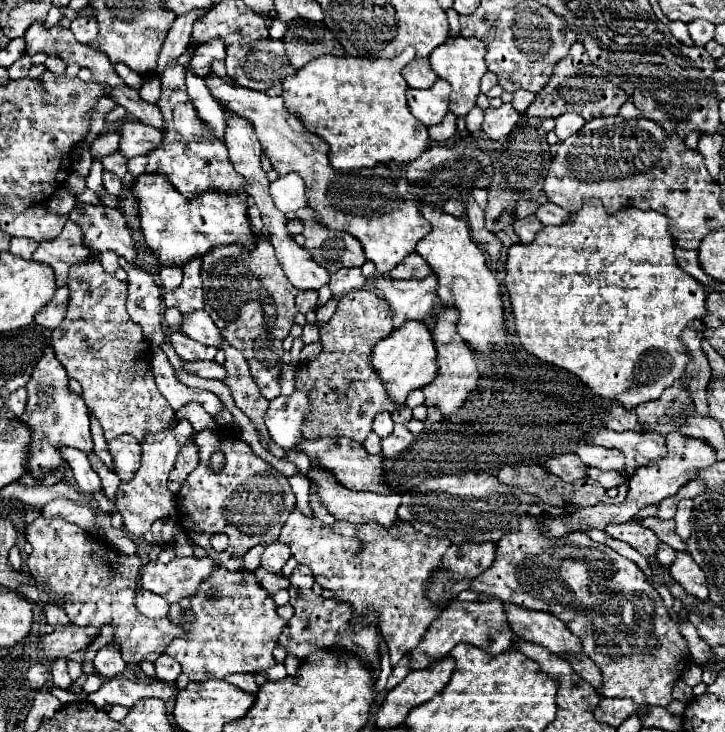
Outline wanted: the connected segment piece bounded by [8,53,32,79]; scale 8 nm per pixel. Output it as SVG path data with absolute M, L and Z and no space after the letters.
M26 53L22 59L18 59L14 65L8 67L8 73L12 79L18 79L18 77L26 77L28 75L28 69L30 69L32 61L30 61L30 55Z

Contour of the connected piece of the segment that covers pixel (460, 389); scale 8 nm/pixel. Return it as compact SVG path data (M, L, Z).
M444 309L438 315L436 327L432 329L434 333L434 343L436 343L436 351L438 351L438 375L432 383L428 383L426 387L422 387L424 395L426 395L426 407L436 407L444 417L456 413L464 401L468 399L468 395L478 387L478 371L476 371L476 361L472 351L468 349L466 341L458 335L456 331L456 321L458 321L458 313L454 313L452 309Z

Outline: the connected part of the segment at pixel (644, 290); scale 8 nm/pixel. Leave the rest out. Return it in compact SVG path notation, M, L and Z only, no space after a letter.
M592 199L592 201L586 201L580 211L572 213L566 223L556 225L556 227L544 227L542 231L538 231L536 239L532 243L512 245L510 253L508 253L508 261L506 261L506 289L510 295L510 303L512 303L516 333L520 337L520 343L524 345L524 349L528 349L530 353L534 353L538 359L542 359L546 363L558 365L558 367L578 375L580 381L586 383L596 395L620 401L626 409L634 409L640 403L658 399L662 395L662 391L668 389L686 371L690 353L688 353L686 345L682 343L680 335L686 327L690 327L694 323L694 319L706 315L706 295L708 295L702 283L698 283L682 267L678 267L676 255L674 255L674 237L672 237L668 225L670 225L668 217L658 211L642 211L638 207L624 207L616 215L610 215L610 213L606 213L602 201Z

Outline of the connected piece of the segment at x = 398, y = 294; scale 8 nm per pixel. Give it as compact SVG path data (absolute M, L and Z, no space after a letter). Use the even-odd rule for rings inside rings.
M436 275L420 281L394 281L390 277L378 277L376 287L394 311L394 327L400 327L404 321L410 319L422 321L434 309L438 279Z

